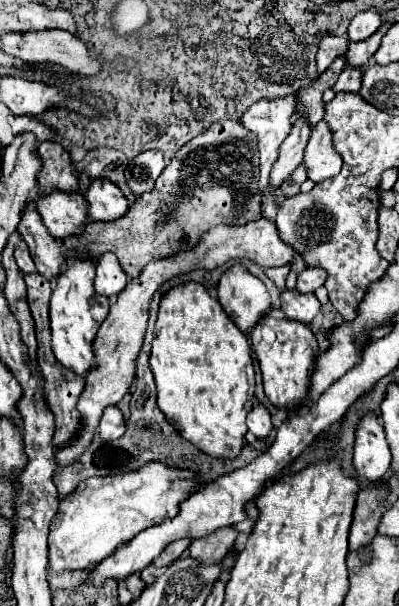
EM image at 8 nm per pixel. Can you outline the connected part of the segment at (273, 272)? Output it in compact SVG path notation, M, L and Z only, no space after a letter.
M283 265L283 267L275 267L275 269L265 269L265 275L283 291L285 289L285 279L287 279L289 271L291 269L285 269L285 265Z

